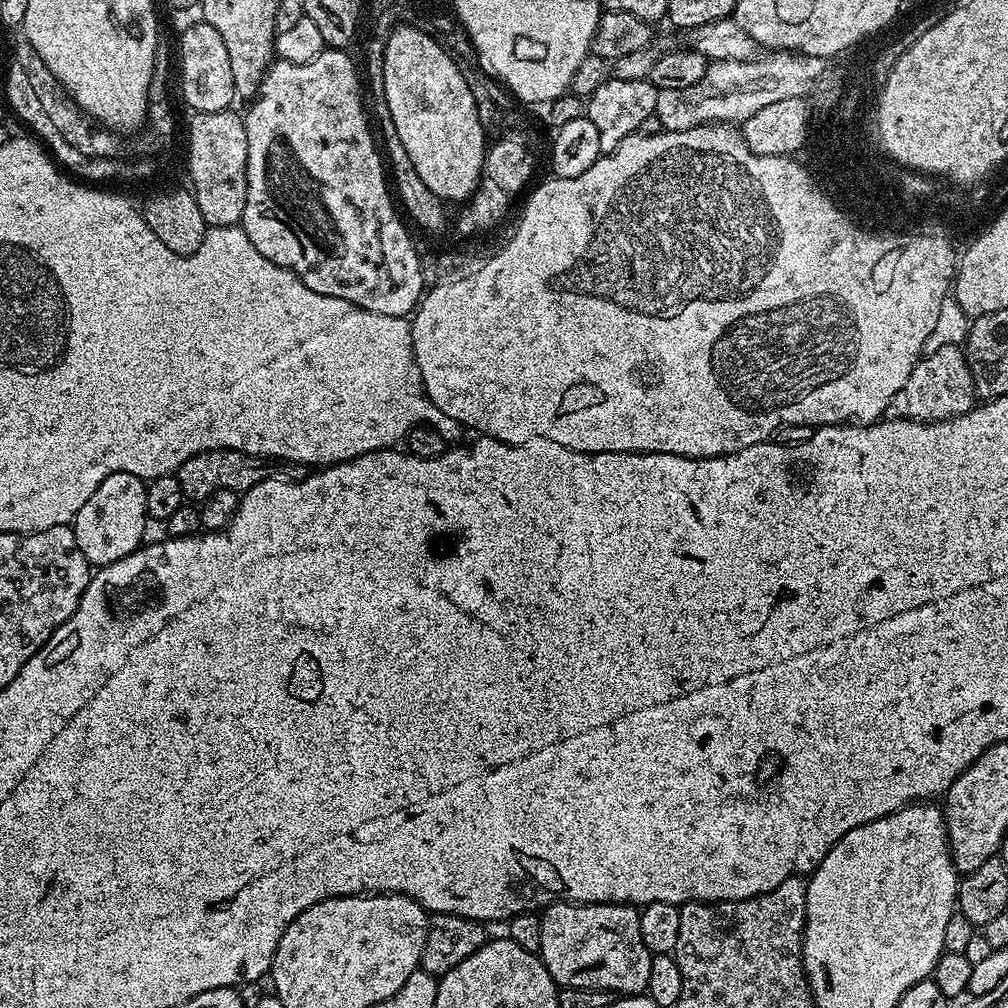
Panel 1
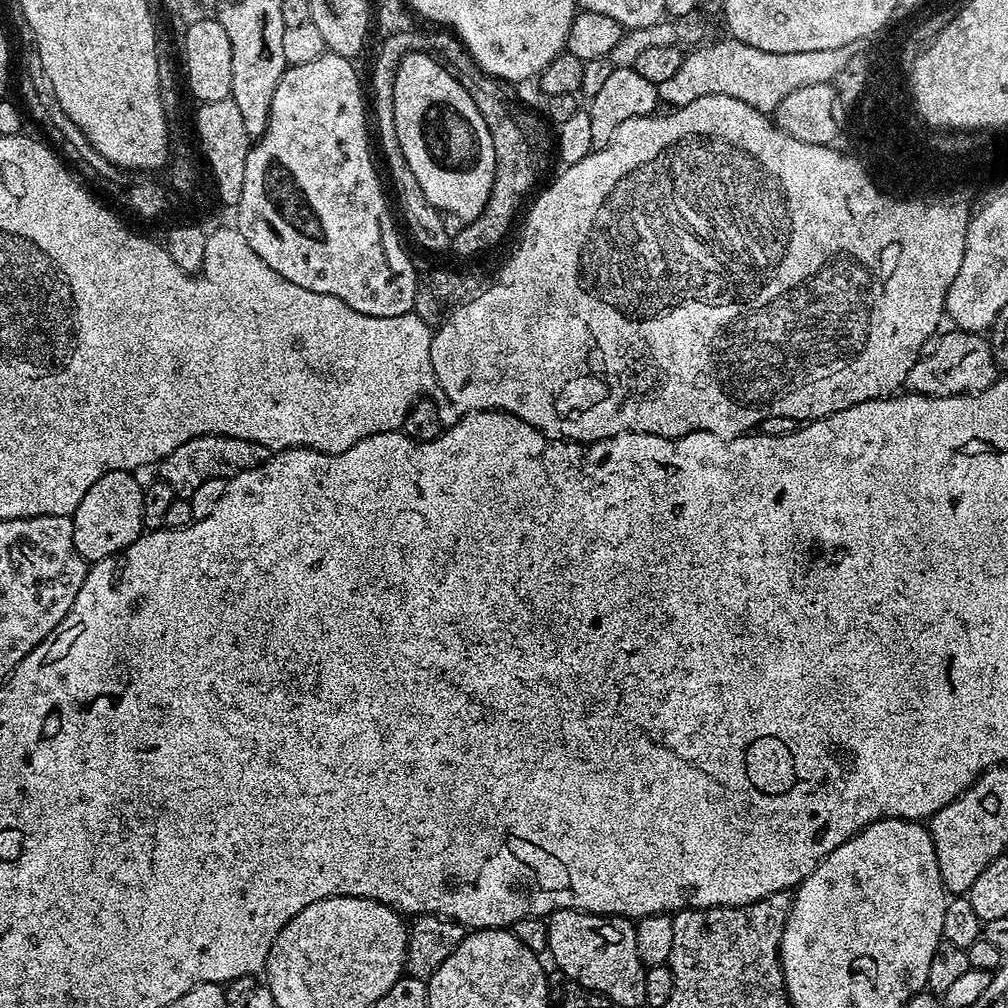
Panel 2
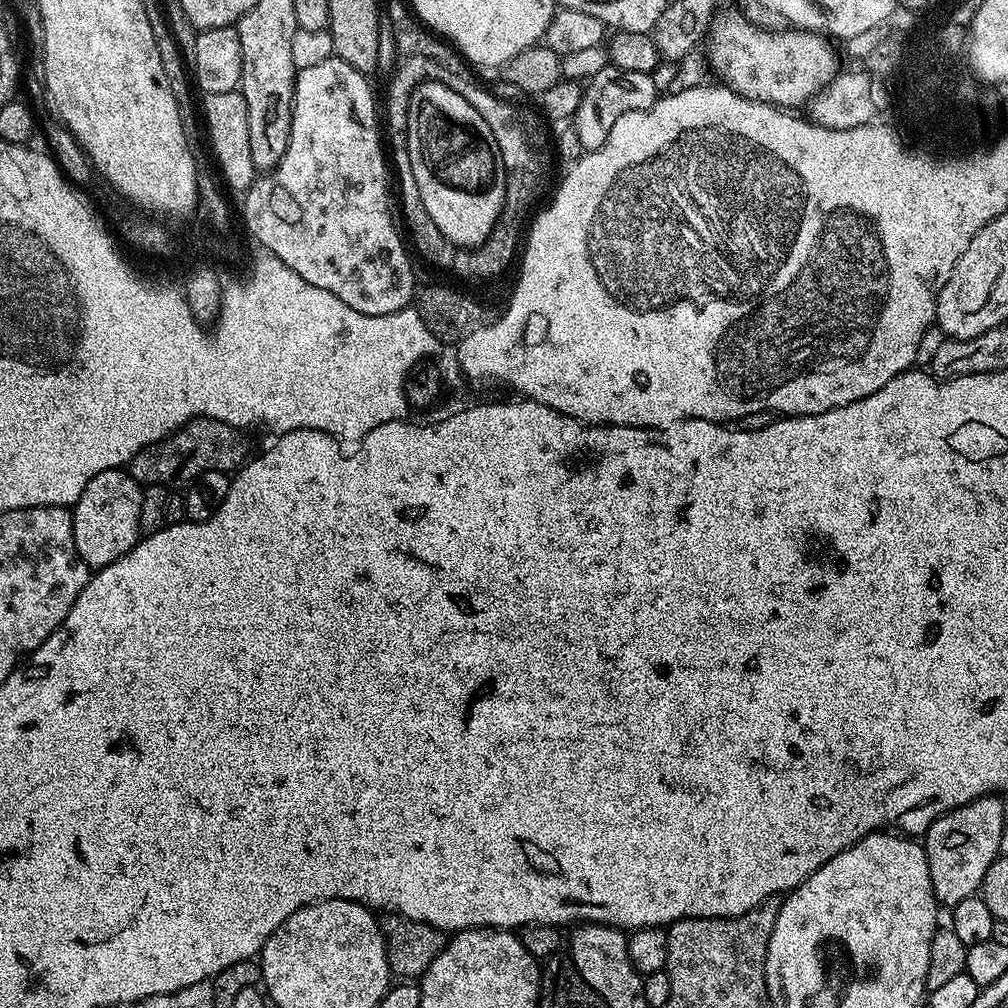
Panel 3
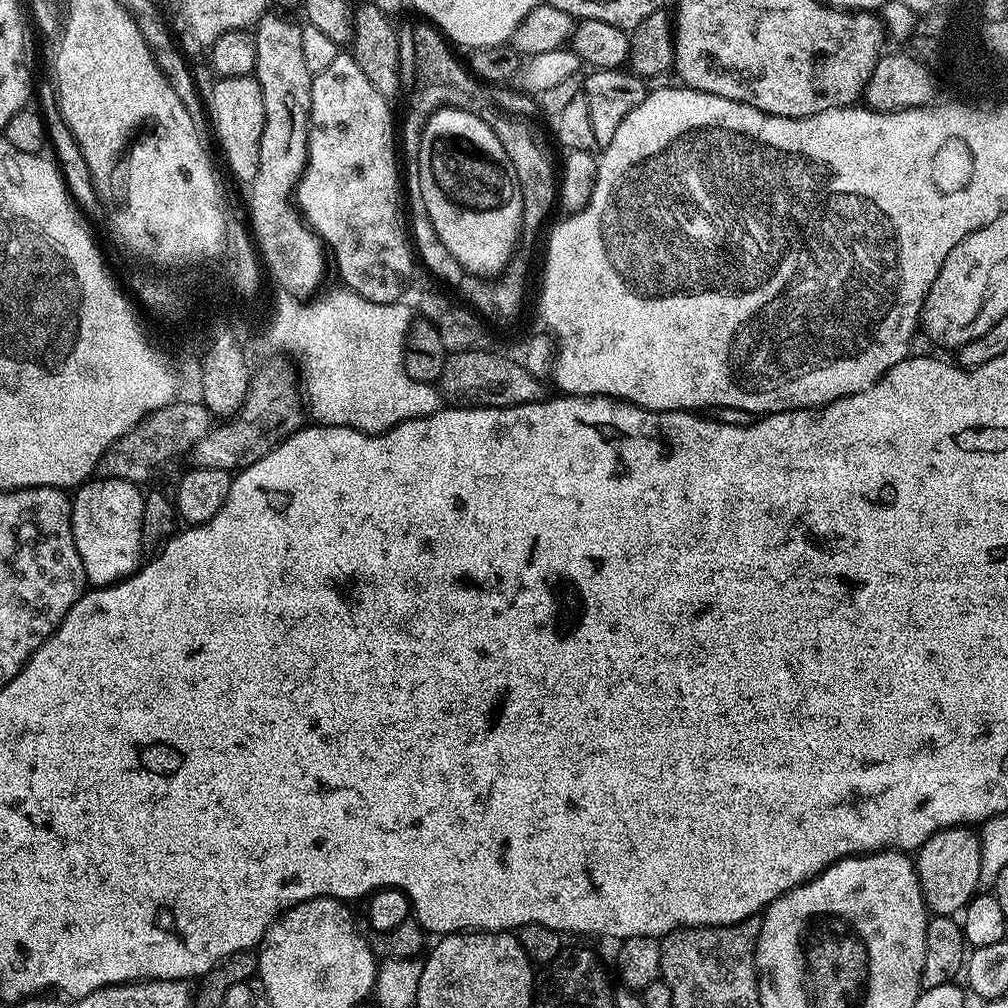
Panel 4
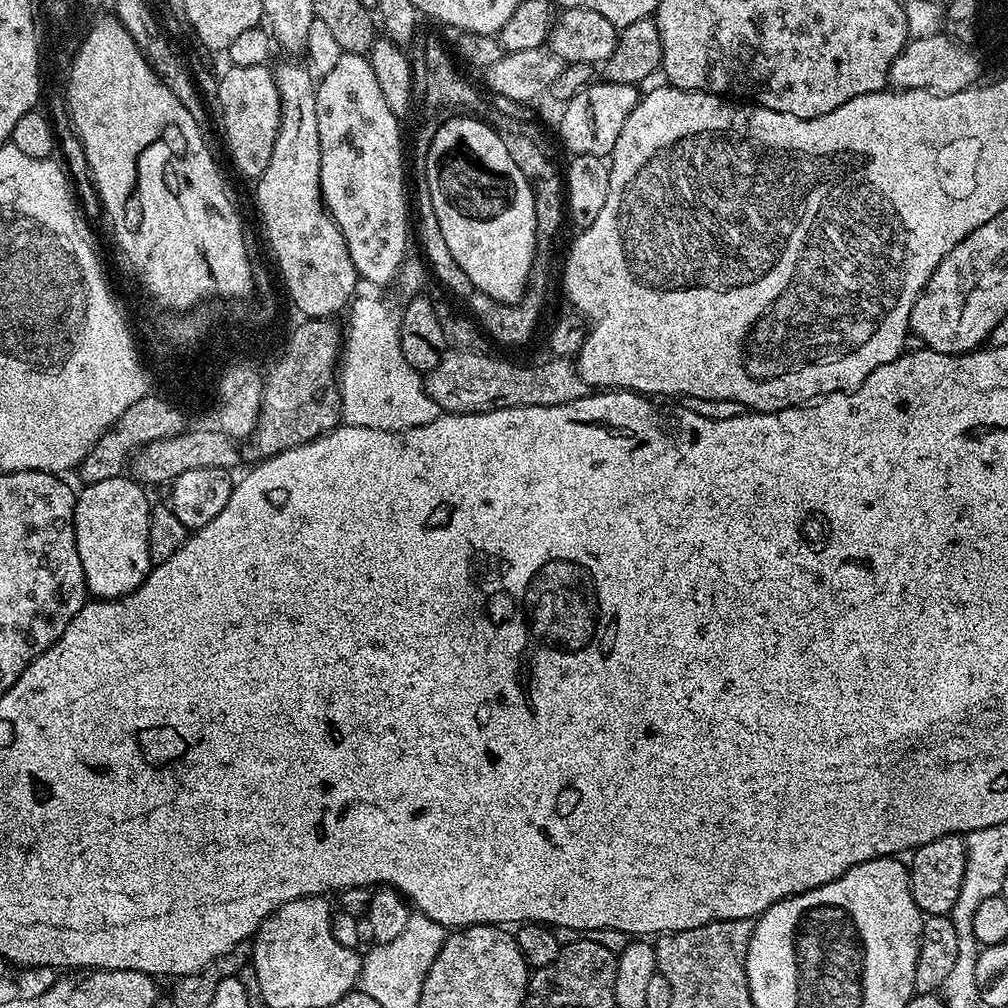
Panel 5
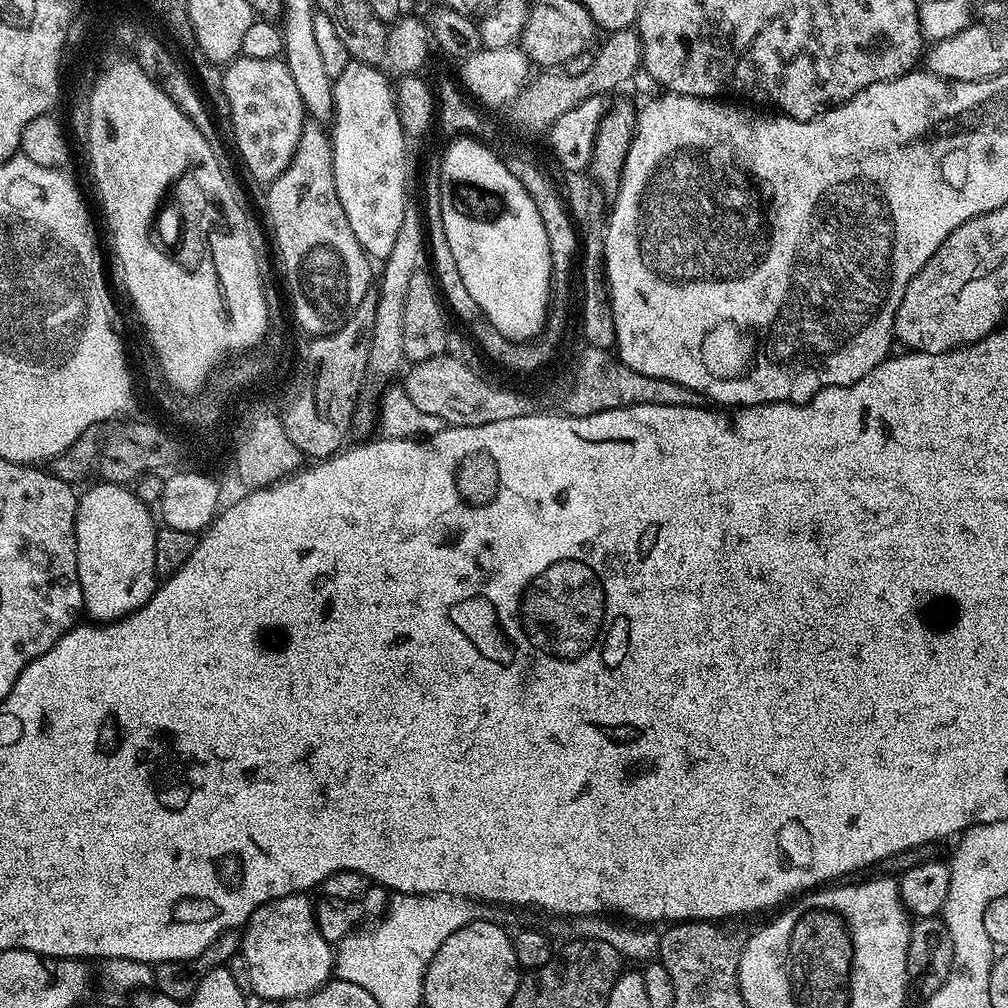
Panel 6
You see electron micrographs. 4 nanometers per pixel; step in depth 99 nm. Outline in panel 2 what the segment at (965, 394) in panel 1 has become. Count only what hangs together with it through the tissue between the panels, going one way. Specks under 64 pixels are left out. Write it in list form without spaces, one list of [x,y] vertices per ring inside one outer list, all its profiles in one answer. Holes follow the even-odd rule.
[[[951,331],[945,336],[937,335],[931,347],[914,362],[906,381],[907,391],[923,396],[962,396],[986,390],[997,380],[998,369],[991,343],[979,332]]]

